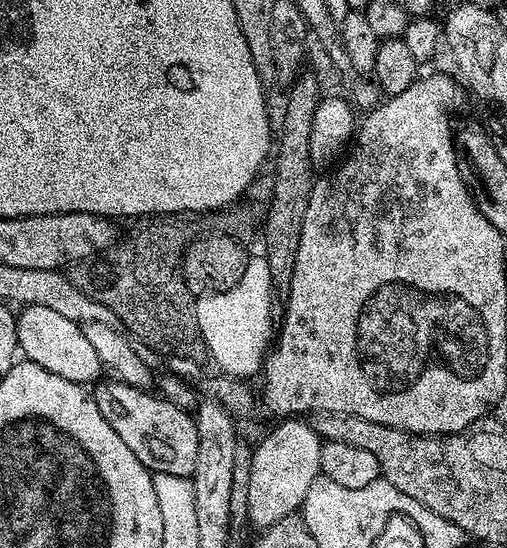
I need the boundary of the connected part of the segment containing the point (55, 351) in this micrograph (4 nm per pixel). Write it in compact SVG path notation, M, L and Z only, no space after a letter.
M34 305L17 314L16 328L19 350L27 362L42 365L42 369L50 369L50 373L58 373L58 377L66 377L66 381L81 385L95 384L101 378L102 365L98 361L98 353L94 353L90 341L86 341L81 324L62 317L62 313L54 313L54 309L46 309L46 305Z

